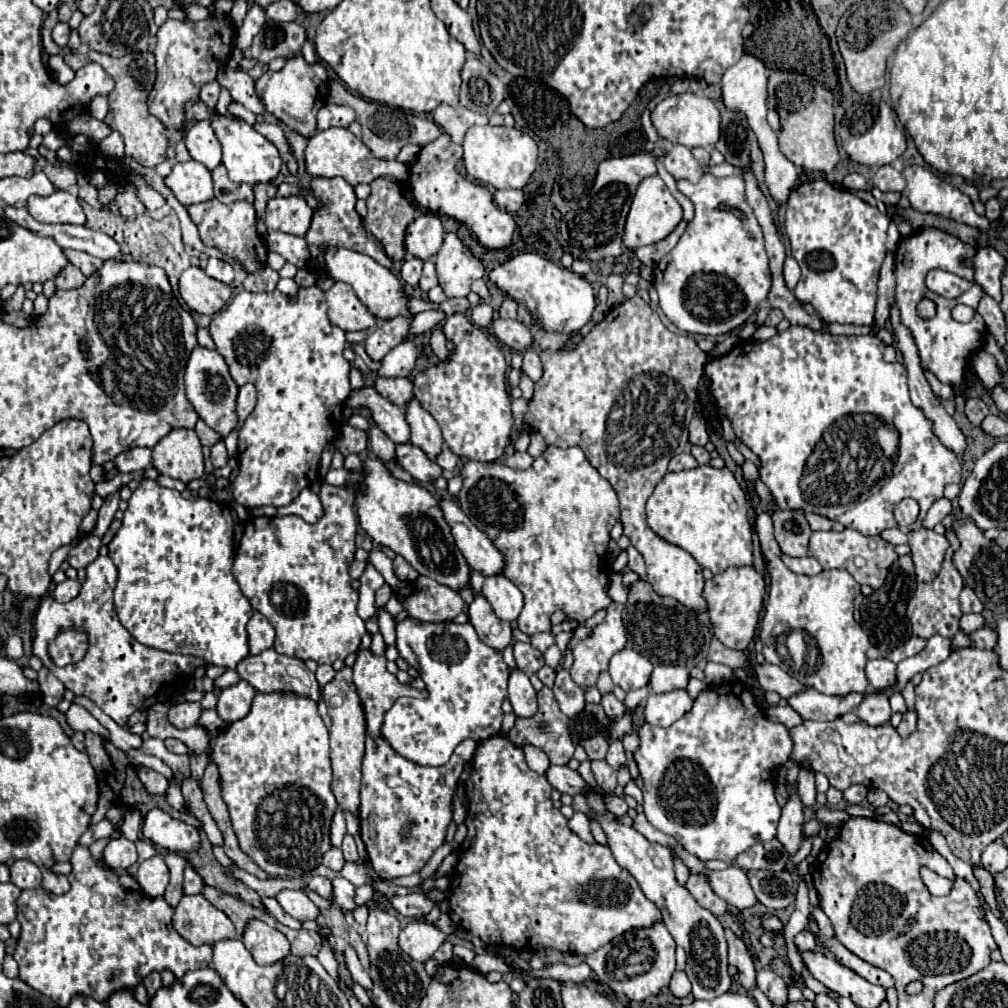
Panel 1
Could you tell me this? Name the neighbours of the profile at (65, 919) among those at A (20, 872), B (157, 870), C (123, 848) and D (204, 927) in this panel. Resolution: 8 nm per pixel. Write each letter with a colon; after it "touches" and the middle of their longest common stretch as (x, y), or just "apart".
A: touches (31, 888)
B: touches (150, 896)
C: touches (106, 863)
D: touches (182, 936)

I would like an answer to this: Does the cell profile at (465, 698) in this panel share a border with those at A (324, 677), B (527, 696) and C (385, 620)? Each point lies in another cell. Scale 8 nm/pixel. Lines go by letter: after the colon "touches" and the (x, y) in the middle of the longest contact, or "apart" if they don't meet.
A: apart
B: touches (507, 685)
C: touches (395, 633)

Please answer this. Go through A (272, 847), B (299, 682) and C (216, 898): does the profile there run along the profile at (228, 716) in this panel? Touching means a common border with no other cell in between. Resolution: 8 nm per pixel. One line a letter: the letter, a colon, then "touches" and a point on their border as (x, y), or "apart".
A: touches (247, 714)
B: touches (249, 683)
C: apart

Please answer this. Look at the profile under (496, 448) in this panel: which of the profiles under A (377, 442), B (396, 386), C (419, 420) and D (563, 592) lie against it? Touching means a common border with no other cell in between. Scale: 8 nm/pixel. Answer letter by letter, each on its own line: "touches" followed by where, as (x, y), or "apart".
A: apart
B: touches (413, 389)
C: touches (432, 418)
D: touches (481, 461)

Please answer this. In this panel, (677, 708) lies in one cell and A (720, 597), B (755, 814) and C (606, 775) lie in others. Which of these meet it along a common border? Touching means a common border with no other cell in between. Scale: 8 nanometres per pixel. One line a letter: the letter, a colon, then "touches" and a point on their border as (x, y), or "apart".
A: apart
B: touches (673, 722)
C: apart

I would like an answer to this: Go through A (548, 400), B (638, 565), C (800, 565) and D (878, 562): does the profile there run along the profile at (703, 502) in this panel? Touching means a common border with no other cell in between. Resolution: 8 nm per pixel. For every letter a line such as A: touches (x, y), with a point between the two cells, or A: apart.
A: touches (663, 538)
B: apart
C: apart
D: apart

